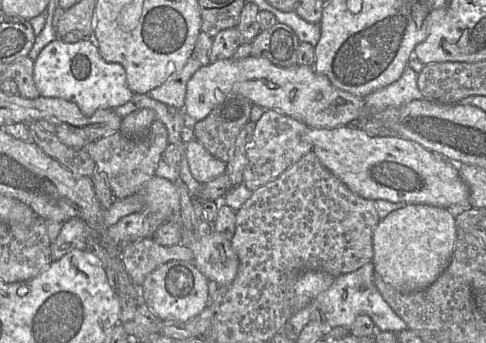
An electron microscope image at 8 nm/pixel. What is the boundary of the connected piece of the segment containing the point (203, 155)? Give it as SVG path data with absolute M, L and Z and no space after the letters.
M196 139L185 144L185 158L192 177L201 184L226 172L226 163L213 157Z

